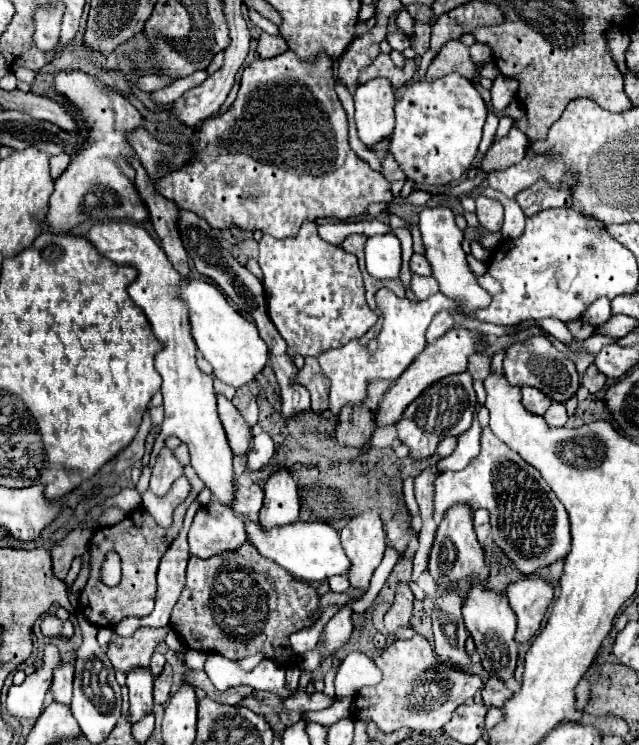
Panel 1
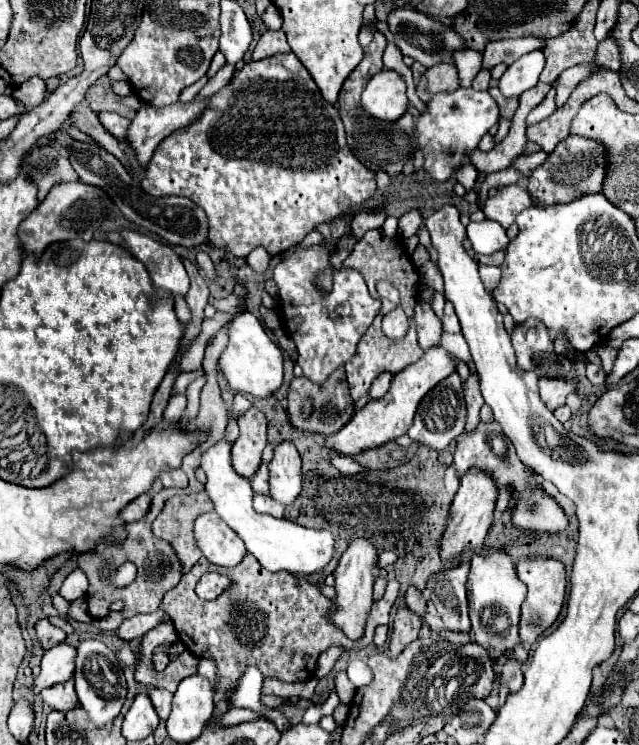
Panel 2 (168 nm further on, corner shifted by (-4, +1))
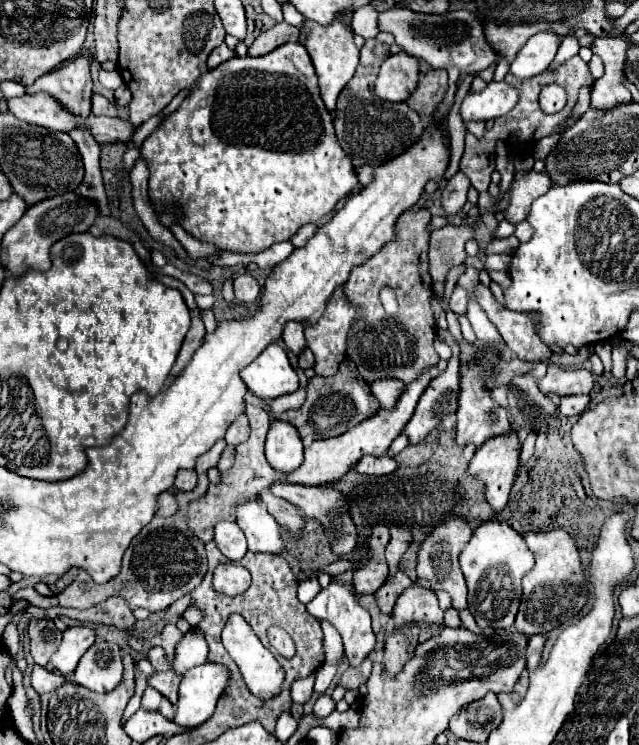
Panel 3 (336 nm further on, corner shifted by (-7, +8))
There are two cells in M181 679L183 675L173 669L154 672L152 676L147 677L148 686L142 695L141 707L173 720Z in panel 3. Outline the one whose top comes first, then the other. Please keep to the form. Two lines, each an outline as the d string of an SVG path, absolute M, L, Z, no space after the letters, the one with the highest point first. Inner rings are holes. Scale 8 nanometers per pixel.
M175 670L154 672L152 676L147 677L147 684L161 692L165 698L169 699L173 705L178 700L178 689L183 679L182 674L178 674Z
M147 686L142 696L142 708L145 708L148 711L160 713L163 717L173 720L176 711L175 707L169 699L161 694L161 692L156 691L155 688L151 686Z

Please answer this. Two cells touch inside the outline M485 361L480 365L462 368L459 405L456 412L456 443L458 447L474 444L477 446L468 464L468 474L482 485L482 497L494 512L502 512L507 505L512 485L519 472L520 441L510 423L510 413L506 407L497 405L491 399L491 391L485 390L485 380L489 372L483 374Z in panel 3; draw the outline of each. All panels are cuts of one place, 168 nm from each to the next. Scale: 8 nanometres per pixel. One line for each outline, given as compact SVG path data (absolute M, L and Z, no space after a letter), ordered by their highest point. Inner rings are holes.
M483 361L480 365L464 367L461 371L459 405L456 412L456 443L460 448L467 446L467 444L474 444L480 448L487 440L497 436L506 436L513 431L508 409L497 405L490 397L491 391L484 388L485 380L489 376L489 372L483 374L485 363Z
M515 430L506 436L497 436L477 448L468 464L468 474L482 485L482 497L494 512L502 512L507 505L512 485L519 472L520 441Z

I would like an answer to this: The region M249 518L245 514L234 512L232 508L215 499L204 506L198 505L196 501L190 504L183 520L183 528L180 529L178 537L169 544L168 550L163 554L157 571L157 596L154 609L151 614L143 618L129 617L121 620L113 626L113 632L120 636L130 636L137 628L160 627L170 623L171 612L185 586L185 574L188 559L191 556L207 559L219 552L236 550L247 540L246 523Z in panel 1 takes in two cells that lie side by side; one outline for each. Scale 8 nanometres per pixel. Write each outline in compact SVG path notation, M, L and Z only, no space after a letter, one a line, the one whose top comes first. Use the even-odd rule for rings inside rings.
M217 499L200 506L194 519L192 519L190 529L187 530L189 555L207 559L219 552L236 550L238 546L241 546L247 540L245 521L249 521L245 514L234 512L232 508L226 507Z
M196 501L190 504L188 511L186 511L185 518L183 520L183 528L180 529L178 537L169 544L168 550L163 554L159 568L157 571L157 596L154 609L151 614L143 618L129 617L128 619L121 620L119 624L113 626L113 632L120 636L130 636L137 628L147 627L160 627L170 623L171 612L176 604L178 598L182 593L182 589L185 586L185 574L187 571L188 559L191 558L189 555L189 546L187 543L187 530L190 529L192 519L196 515L196 511L200 509L200 505Z

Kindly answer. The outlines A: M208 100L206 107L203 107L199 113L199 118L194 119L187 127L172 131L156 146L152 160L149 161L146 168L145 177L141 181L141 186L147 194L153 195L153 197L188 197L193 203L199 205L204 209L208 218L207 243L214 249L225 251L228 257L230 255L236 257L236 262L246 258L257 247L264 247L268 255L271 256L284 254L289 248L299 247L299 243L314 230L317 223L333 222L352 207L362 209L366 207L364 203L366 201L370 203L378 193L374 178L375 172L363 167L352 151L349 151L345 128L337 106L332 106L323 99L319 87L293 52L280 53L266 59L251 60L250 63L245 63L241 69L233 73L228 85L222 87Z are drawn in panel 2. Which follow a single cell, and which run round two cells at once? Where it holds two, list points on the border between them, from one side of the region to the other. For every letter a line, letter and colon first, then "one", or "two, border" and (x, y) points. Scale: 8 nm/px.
A: one

